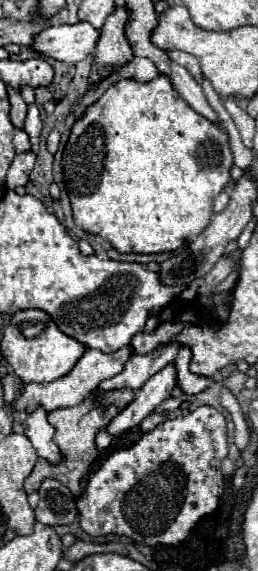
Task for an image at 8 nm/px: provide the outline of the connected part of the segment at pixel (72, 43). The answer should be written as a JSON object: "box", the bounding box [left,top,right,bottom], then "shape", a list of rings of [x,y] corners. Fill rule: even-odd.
{"box":[32,22,98,64],"shape":[[[88,22],[72,26],[48,26],[34,36],[32,50],[50,56],[60,62],[76,64],[94,52],[98,42],[98,30]]]}

